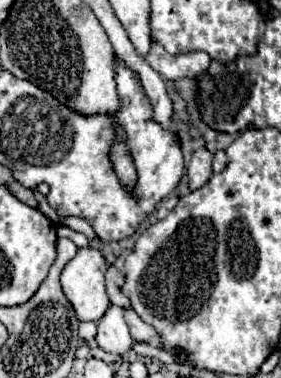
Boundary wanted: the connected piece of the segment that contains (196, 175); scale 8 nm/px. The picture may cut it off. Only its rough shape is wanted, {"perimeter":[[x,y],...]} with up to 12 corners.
{"perimeter":[[193,152],[187,168],[191,190],[201,188],[213,174],[213,152]]}

